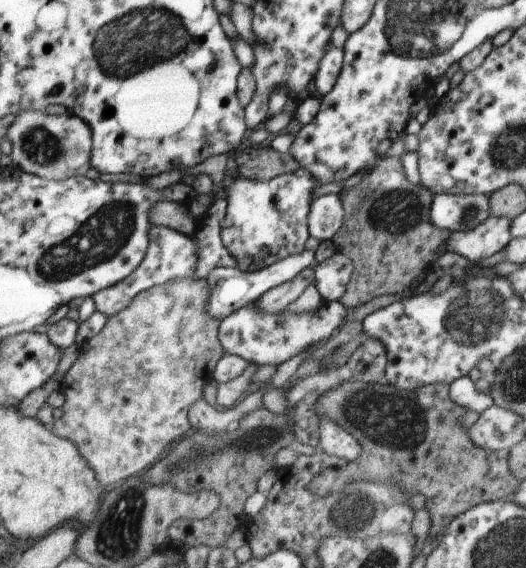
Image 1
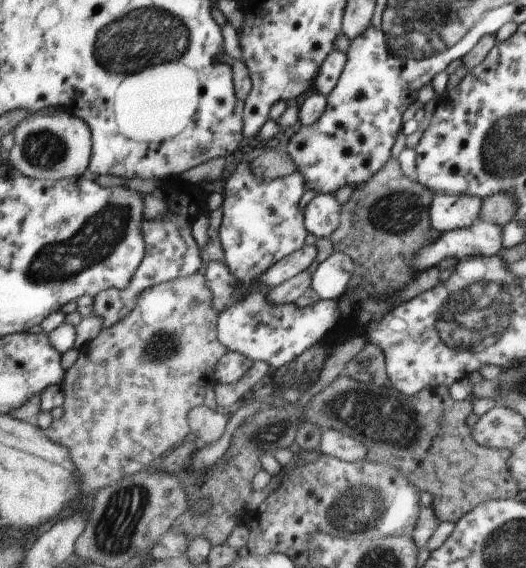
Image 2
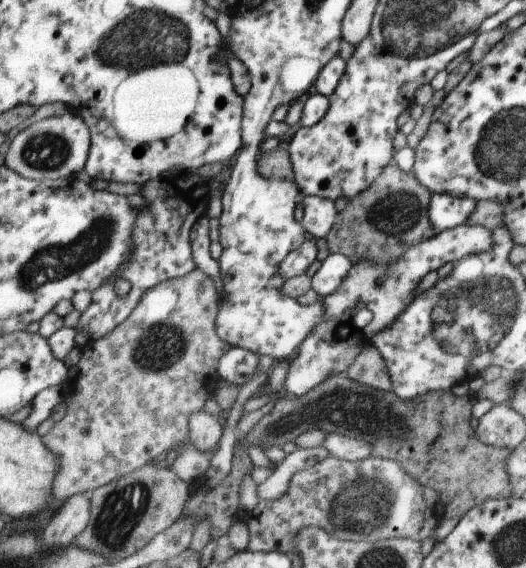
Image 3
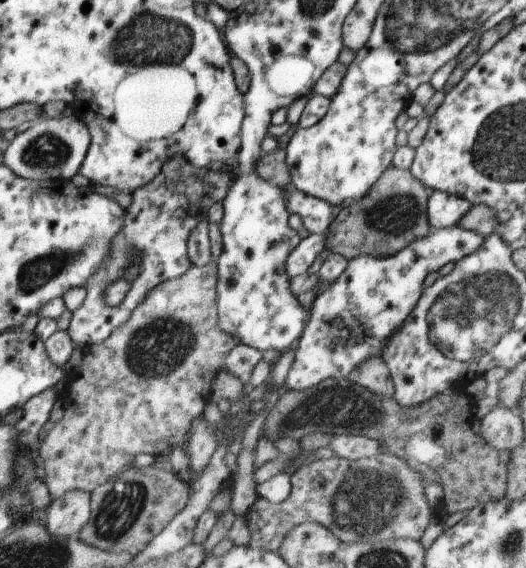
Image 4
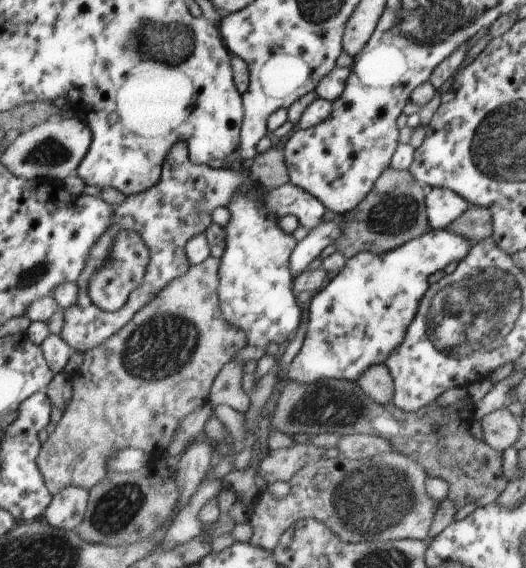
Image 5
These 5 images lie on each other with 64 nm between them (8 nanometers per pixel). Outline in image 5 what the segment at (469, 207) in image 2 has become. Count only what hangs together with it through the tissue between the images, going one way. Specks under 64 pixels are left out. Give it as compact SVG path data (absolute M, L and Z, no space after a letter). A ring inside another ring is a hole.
M431 187L427 196L427 211L432 228L445 229L448 224L468 210L469 205L462 196L449 188Z

